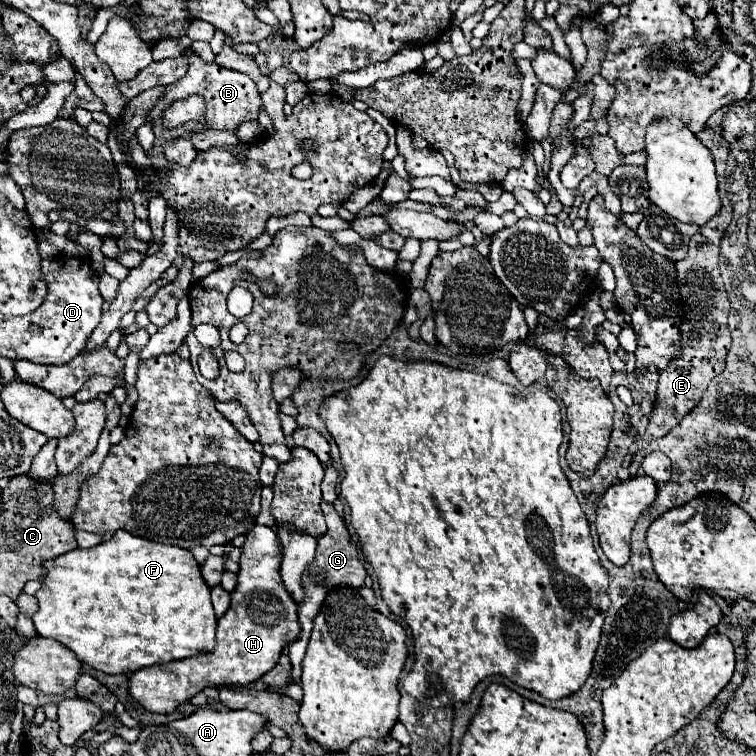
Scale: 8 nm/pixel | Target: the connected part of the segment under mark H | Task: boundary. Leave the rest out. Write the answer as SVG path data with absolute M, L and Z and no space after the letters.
M254 526L246 542L242 546L242 556L240 556L240 570L238 570L238 584L234 592L230 594L232 602L228 612L218 620L218 630L216 630L216 648L208 654L184 658L184 660L174 660L168 664L154 664L148 668L140 668L134 674L130 674L130 694L148 710L156 714L170 714L176 706L182 702L188 702L194 694L204 690L206 686L246 686L262 678L268 670L272 670L280 658L280 650L288 648L294 640L300 638L300 622L298 622L298 612L296 612L296 602L292 602L292 596L284 590L284 584L280 582L280 540L278 536L268 528L268 526Z

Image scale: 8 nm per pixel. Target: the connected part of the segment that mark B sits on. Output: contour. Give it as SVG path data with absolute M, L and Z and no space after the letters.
M188 50L186 56L190 58L190 66L188 66L186 76L184 76L182 80L174 82L174 84L168 84L168 86L166 86L164 98L154 106L154 110L152 110L152 112L148 114L148 118L146 118L146 120L152 122L156 138L160 138L160 140L182 138L182 136L186 136L184 132L192 132L192 130L202 130L202 128L204 128L204 126L198 124L198 122L194 122L194 124L188 122L188 124L184 124L184 126L180 126L180 128L176 128L176 130L166 130L166 128L162 126L162 114L164 114L164 110L166 110L172 102L182 100L182 98L188 98L188 96L192 96L192 94L198 94L198 96L204 98L204 102L206 102L206 124L208 124L210 128L236 130L236 128L238 128L240 124L244 124L244 122L254 122L254 120L258 120L258 112L260 112L260 108L262 108L260 92L258 92L256 84L254 84L246 74L240 74L240 72L236 72L236 70L222 68L222 66L218 66L218 64L214 64L214 62L212 62L212 64L206 64L206 62L204 62L200 56L196 56L192 50Z

